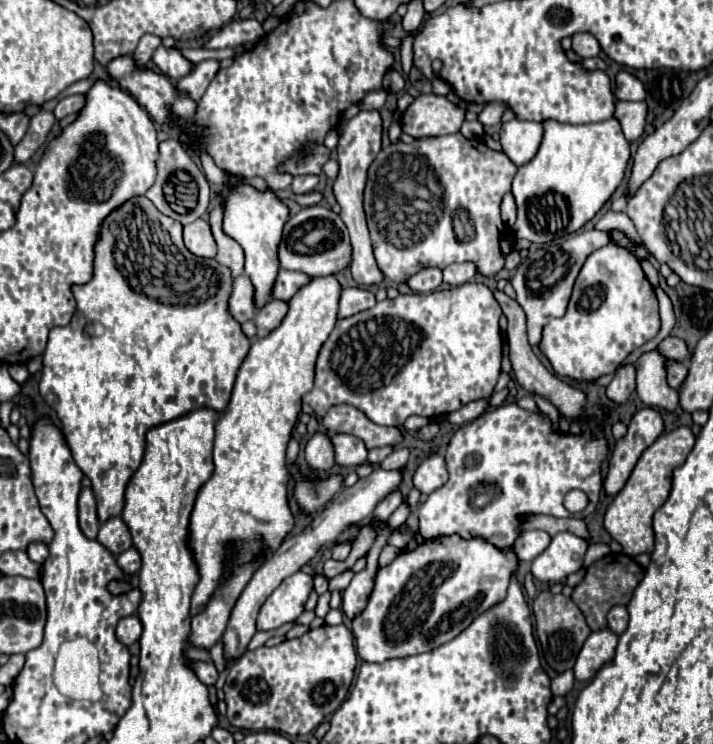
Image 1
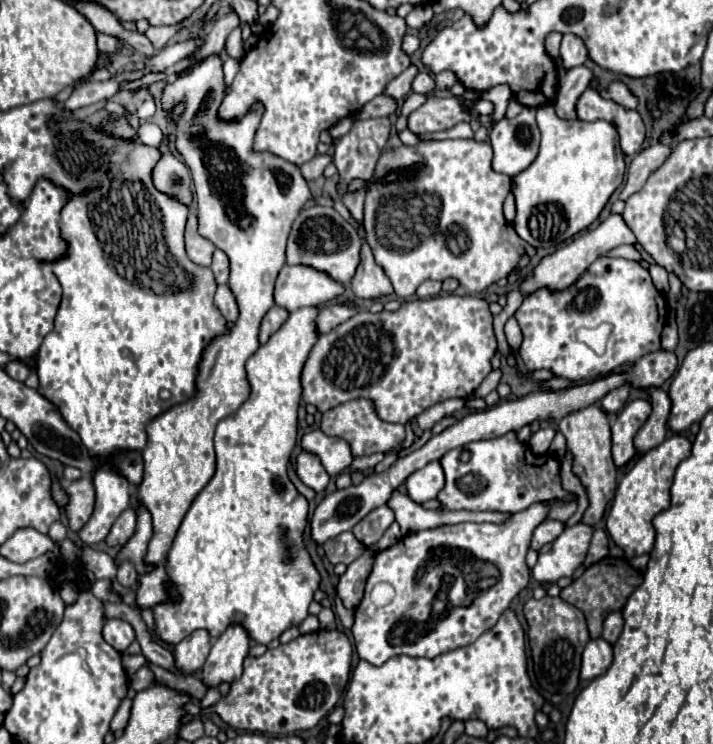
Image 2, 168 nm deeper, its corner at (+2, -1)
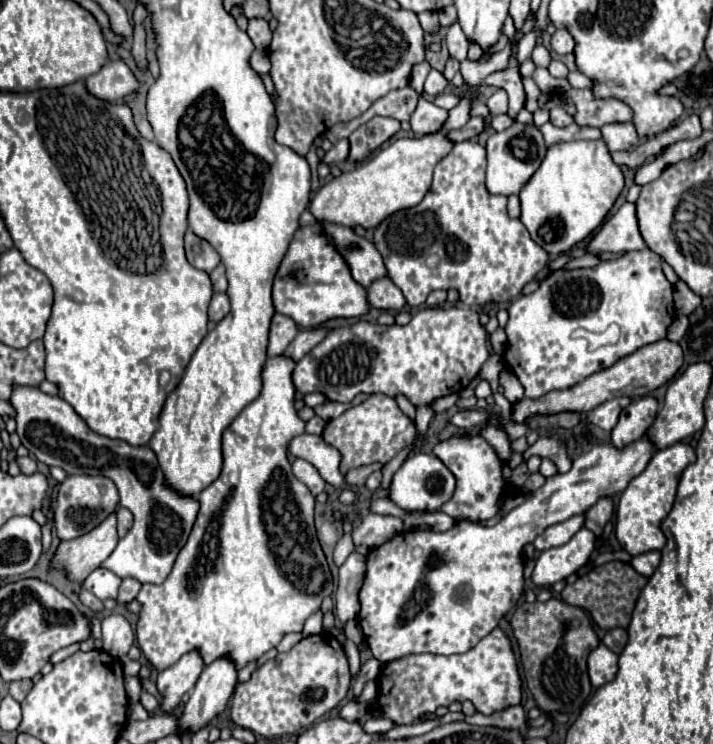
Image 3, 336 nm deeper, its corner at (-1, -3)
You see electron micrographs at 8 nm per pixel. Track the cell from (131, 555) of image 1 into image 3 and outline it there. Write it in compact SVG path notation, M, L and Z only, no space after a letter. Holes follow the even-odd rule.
M123 579L121 587L119 587L117 603L121 603L121 605L129 605L129 603L137 597L139 589L141 589L141 583L139 583L139 581L135 581L135 579Z

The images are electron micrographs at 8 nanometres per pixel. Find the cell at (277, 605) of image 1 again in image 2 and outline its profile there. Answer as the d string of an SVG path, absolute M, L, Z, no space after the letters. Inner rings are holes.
M318 307L292 311L280 331L276 331L266 345L258 347L246 361L250 397L236 413L222 419L216 427L216 473L192 501L168 553L166 569L170 581L176 585L180 603L162 603L152 609L156 617L156 635L168 645L180 643L197 629L206 629L213 640L217 639L230 623L244 625L256 643L268 645L288 627L300 625L308 617L308 605L318 589L320 575L312 565L302 537L308 517L308 501L290 483L286 465L298 437L298 405L302 397L300 375L318 341L318 313Z

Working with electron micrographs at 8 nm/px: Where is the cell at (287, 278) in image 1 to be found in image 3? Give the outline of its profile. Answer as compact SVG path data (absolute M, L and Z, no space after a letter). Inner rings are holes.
M309 211L299 217L299 227L275 275L273 305L277 313L291 317L301 329L313 329L337 317L361 317L371 309L365 287L351 277L351 269L343 261L343 255L329 243L323 227Z

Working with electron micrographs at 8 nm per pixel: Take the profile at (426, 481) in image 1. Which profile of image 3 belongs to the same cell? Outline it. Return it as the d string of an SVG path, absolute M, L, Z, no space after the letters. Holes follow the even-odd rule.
M411 453L411 457L407 457L399 471L393 475L389 499L405 511L437 511L453 497L453 491L455 477L443 465L443 461L439 461L439 457L427 453Z

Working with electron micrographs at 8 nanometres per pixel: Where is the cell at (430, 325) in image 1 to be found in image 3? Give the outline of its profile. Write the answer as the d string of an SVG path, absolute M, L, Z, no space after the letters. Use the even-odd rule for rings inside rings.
M425 307L425 309L419 309L411 323L401 327L401 325L379 325L379 323L367 323L367 321L359 321L355 325L349 325L349 327L341 327L341 329L335 329L331 331L317 347L313 347L293 369L293 385L295 389L301 393L301 395L307 395L307 393L313 393L313 391L319 391L323 393L327 399L331 401L341 401L341 403L349 403L357 393L383 393L383 395L389 395L389 397L395 397L399 393L407 395L407 399L413 403L413 405L429 405L431 401L435 401L437 397L443 397L443 395L449 395L449 393L455 393L455 391L461 391L469 385L469 381L479 373L481 365L489 359L489 343L487 343L487 331L479 325L479 315L473 311L473 309L467 309L467 307L449 307L449 309L443 309L443 307Z

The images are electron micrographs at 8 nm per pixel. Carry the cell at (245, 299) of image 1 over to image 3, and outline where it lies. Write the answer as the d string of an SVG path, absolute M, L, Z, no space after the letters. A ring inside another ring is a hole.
M225 293L213 295L209 303L209 323L219 323L229 313L229 297Z

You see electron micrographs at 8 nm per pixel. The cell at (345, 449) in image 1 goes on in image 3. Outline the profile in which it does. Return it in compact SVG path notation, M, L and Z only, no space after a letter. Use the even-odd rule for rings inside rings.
M309 433L297 435L289 441L287 451L299 459L313 463L319 469L321 477L333 487L339 489L345 485L345 477L339 473L339 461L341 461L339 451L329 447L319 435L309 435Z

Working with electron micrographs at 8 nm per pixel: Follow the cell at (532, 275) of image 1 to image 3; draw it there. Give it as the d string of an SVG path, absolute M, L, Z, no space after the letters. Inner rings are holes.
M623 203L619 211L605 221L603 229L589 241L587 249L591 255L601 251L635 251L645 249L645 241L637 227L637 215L635 215L635 203Z

